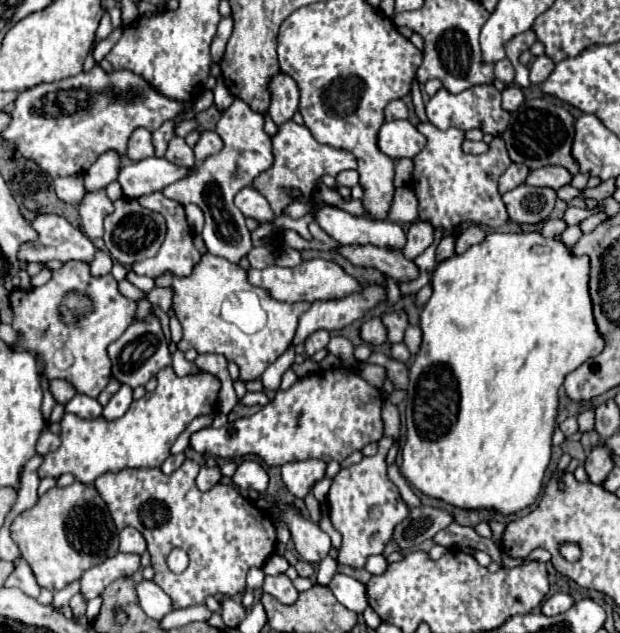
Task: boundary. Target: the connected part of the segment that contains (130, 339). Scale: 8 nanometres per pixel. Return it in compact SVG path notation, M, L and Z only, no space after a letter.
M149 313L145 319L131 323L125 329L125 333L115 343L109 345L109 359L113 363L113 377L119 383L125 383L133 389L139 385L145 385L163 367L169 367L171 365L171 353L169 353L161 323L155 317L155 313Z

